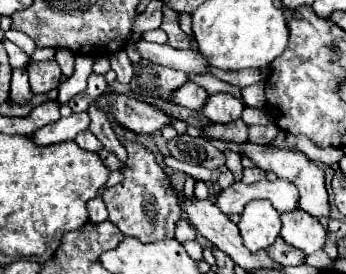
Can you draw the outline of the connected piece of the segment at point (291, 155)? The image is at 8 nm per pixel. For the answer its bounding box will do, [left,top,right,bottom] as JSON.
[240,143,330,219]

